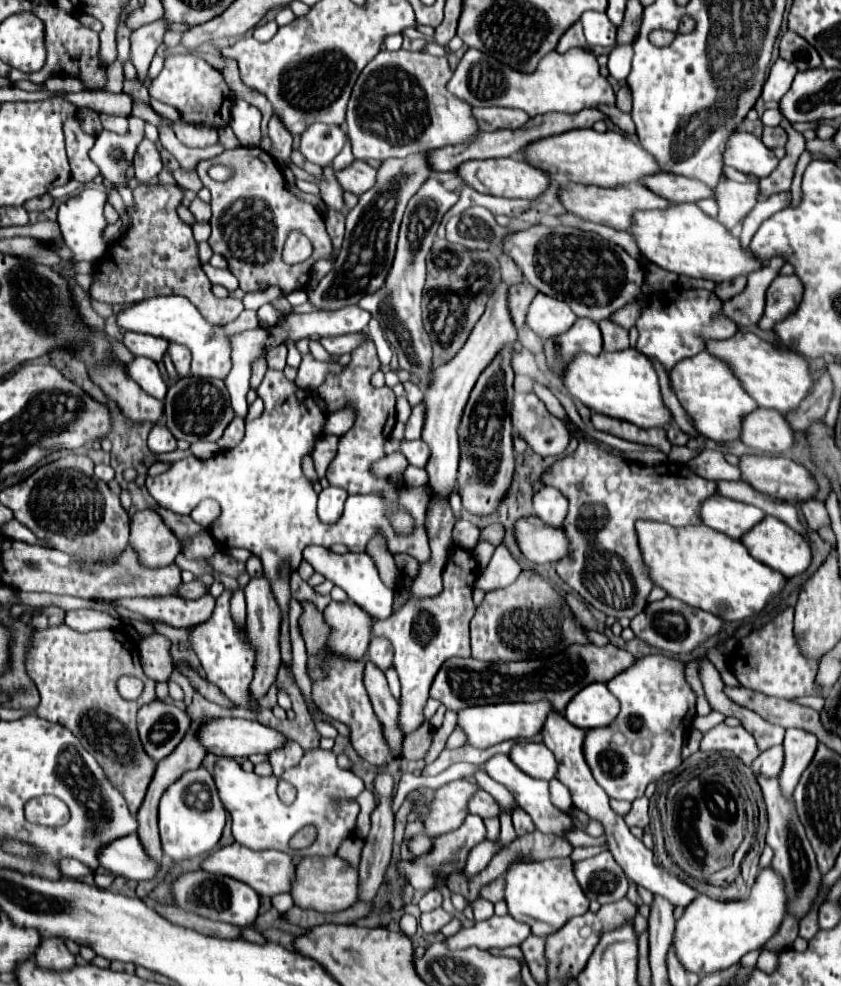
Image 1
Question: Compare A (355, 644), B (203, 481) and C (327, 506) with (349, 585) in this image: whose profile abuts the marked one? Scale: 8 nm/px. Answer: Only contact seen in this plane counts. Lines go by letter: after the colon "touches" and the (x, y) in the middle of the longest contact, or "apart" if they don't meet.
A: touches (363, 608)
B: touches (313, 544)
C: apart

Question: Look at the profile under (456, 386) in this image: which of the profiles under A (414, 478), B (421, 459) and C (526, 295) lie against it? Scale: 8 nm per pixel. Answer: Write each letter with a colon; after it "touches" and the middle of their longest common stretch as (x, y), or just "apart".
A: touches (426, 476)
B: touches (429, 449)
C: touches (508, 310)

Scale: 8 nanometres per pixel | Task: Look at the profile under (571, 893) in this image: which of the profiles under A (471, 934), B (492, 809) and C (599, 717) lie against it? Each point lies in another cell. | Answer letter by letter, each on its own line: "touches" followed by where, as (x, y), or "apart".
A: touches (522, 922)
B: apart
C: apart

